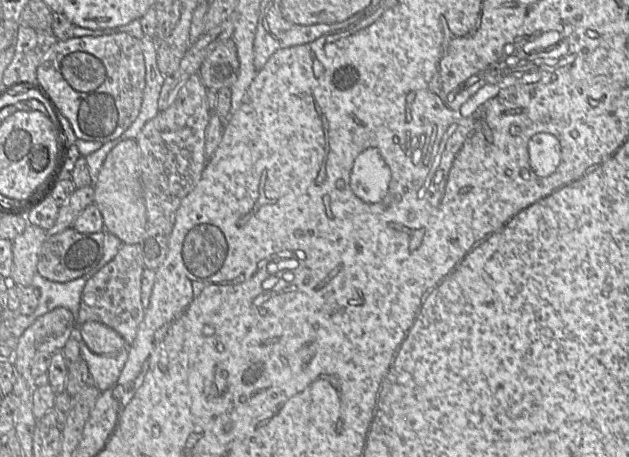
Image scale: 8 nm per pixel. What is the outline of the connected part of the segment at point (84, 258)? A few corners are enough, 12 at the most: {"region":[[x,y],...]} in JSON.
{"region":[[104,232],[47,236],[37,273],[65,283],[94,269]]}

